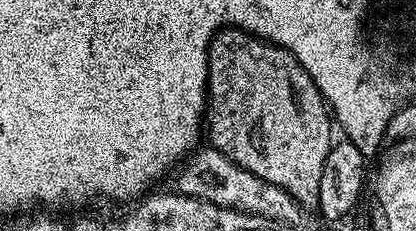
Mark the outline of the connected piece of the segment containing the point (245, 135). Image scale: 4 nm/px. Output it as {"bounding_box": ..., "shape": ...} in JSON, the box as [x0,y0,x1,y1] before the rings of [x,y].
{"bounding_box":[205,27,333,209],"shape":[[[225,27],[216,31],[207,47],[207,110],[205,112],[205,139],[229,161],[241,169],[285,189],[304,209],[319,205],[321,169],[325,169],[325,157],[331,151],[333,115],[317,89],[313,77],[293,57],[289,49],[259,39],[240,27]]]}

